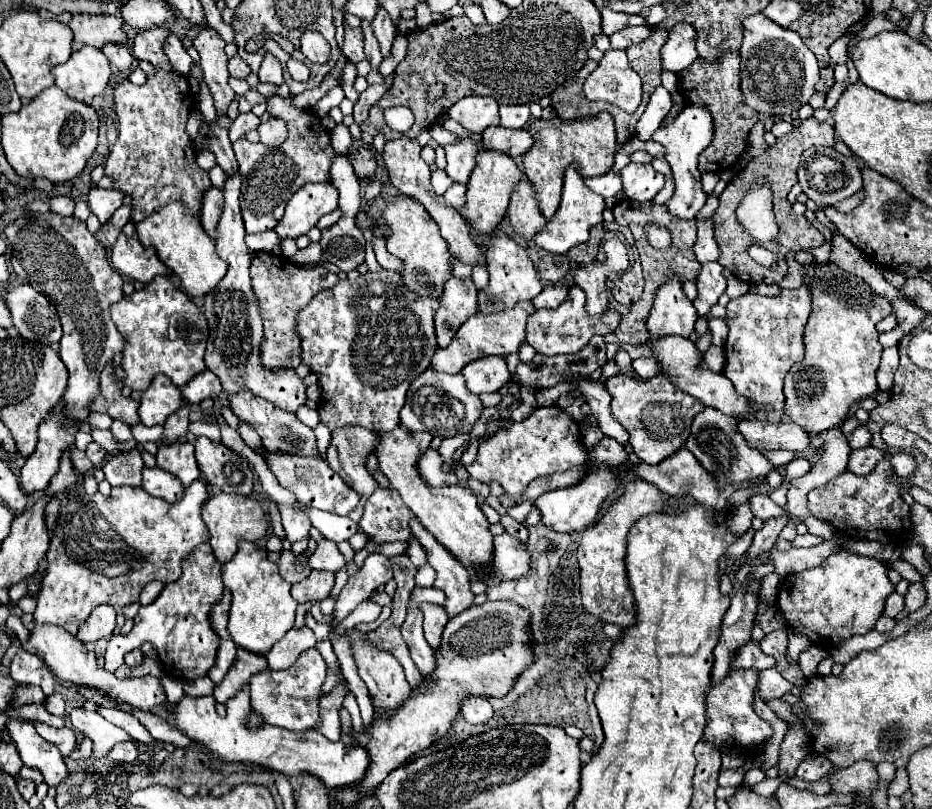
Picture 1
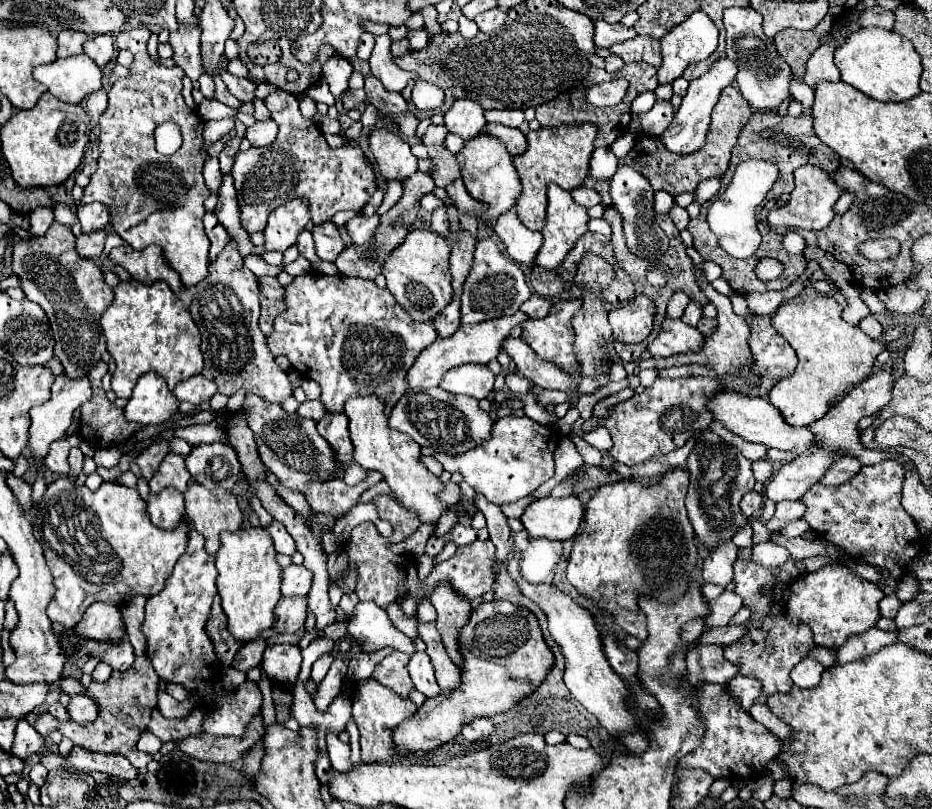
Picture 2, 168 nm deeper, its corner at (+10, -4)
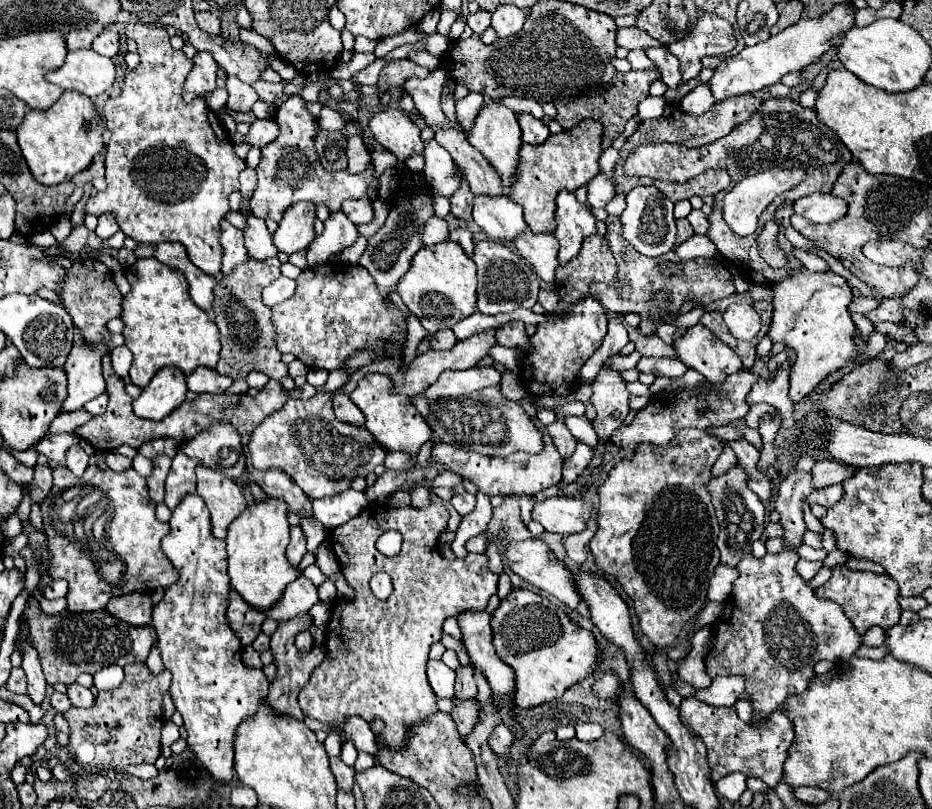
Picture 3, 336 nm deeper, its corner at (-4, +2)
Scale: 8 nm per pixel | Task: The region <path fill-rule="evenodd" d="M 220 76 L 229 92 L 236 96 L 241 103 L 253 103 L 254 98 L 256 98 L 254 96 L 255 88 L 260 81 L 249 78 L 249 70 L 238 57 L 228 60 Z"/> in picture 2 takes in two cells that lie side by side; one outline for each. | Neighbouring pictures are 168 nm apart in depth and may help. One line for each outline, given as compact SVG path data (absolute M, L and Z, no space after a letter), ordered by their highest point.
M238 57L235 59L232 58L232 60L228 60L223 70L229 72L233 76L247 78L247 80L252 80L252 82L255 82L256 84L260 83L260 81L258 80L253 80L252 78L249 78L249 70L247 70L246 66L241 62L240 59L238 59Z
M223 70L220 75L225 82L227 89L229 92L236 96L241 103L251 102L253 103L255 93L255 88L257 84L252 82L252 80L247 80L247 78L240 78L237 76L233 76L229 72Z

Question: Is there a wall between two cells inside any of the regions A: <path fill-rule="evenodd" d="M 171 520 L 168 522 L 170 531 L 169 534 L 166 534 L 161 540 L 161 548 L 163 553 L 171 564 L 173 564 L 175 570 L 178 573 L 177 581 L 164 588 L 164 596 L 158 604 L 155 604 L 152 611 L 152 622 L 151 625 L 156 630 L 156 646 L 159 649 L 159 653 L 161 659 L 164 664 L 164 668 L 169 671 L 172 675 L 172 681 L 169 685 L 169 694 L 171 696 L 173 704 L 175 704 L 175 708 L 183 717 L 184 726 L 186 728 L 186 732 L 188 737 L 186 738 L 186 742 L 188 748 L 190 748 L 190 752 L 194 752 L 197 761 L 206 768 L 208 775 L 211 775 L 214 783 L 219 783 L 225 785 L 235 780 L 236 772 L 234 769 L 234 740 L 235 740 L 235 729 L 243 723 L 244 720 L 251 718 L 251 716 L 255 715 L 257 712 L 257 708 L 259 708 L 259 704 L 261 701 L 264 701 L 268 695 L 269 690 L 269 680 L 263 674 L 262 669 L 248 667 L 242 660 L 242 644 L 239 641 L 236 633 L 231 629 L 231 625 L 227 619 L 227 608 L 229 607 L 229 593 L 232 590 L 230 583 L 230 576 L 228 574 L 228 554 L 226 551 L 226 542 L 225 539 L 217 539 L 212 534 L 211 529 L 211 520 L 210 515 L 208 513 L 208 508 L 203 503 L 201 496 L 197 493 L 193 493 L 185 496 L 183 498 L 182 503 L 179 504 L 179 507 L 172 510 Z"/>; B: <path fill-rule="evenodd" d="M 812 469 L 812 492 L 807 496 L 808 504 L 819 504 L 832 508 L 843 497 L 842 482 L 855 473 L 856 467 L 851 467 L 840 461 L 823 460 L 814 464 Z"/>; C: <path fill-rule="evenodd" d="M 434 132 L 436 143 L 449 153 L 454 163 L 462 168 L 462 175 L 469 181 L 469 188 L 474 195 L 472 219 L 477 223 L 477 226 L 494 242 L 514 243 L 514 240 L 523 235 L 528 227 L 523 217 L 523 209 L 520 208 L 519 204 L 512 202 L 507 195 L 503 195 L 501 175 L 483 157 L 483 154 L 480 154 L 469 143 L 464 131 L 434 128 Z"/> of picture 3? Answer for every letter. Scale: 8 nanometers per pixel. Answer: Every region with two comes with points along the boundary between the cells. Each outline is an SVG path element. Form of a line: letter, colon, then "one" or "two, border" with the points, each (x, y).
A: one
B: two, border (841, 484), (833, 483), (825, 487), (813, 489)
C: two, border (502, 195), (480, 194), (474, 196)

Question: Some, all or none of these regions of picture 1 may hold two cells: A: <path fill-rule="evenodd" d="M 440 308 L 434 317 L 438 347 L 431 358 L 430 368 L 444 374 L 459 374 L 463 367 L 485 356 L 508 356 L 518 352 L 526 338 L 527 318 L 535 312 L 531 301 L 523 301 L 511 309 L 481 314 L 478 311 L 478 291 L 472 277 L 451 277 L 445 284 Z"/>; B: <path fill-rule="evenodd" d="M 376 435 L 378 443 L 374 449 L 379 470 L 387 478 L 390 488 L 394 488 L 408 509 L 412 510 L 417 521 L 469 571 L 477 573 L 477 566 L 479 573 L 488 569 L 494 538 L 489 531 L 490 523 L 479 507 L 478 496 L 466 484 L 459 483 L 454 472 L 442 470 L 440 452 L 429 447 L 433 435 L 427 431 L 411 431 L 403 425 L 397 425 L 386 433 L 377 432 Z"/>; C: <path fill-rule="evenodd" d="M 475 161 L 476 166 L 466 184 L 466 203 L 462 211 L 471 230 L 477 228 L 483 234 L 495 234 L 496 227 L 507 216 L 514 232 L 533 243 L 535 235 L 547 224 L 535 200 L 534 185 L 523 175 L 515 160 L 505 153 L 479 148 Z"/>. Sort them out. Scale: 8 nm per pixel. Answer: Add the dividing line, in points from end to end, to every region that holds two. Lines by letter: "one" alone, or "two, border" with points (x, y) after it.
A: two, border (478, 311), (473, 313), (459, 327), (447, 345), (438, 347)
B: two, border (428, 447), (416, 460), (416, 468), (419, 474), (433, 487), (442, 484), (458, 483)
C: two, border (522, 174), (510, 196), (506, 215)

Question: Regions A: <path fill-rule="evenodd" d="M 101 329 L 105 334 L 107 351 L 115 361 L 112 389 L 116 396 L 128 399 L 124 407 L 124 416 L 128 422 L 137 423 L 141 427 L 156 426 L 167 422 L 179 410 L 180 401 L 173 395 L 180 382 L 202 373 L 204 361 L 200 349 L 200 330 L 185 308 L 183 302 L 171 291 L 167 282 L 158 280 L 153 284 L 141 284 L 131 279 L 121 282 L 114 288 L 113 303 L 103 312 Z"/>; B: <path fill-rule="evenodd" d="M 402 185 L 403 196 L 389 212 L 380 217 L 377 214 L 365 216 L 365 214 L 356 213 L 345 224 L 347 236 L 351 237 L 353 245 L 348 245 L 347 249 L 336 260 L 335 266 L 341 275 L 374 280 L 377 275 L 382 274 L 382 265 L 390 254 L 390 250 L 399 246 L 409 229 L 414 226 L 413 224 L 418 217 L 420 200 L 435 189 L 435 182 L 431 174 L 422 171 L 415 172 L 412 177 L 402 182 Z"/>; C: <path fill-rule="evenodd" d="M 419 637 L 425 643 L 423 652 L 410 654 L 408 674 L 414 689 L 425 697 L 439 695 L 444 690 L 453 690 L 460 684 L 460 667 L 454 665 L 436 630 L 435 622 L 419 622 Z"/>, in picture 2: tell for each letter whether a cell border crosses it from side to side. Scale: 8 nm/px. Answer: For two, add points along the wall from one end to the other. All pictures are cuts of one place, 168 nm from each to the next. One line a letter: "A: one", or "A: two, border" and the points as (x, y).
A: two, border (171, 390), (164, 380), (151, 370), (136, 381), (128, 399)
B: two, border (380, 217), (371, 239), (361, 245), (352, 245)
C: two, border (425, 651), (432, 665), (434, 678), (441, 691)

